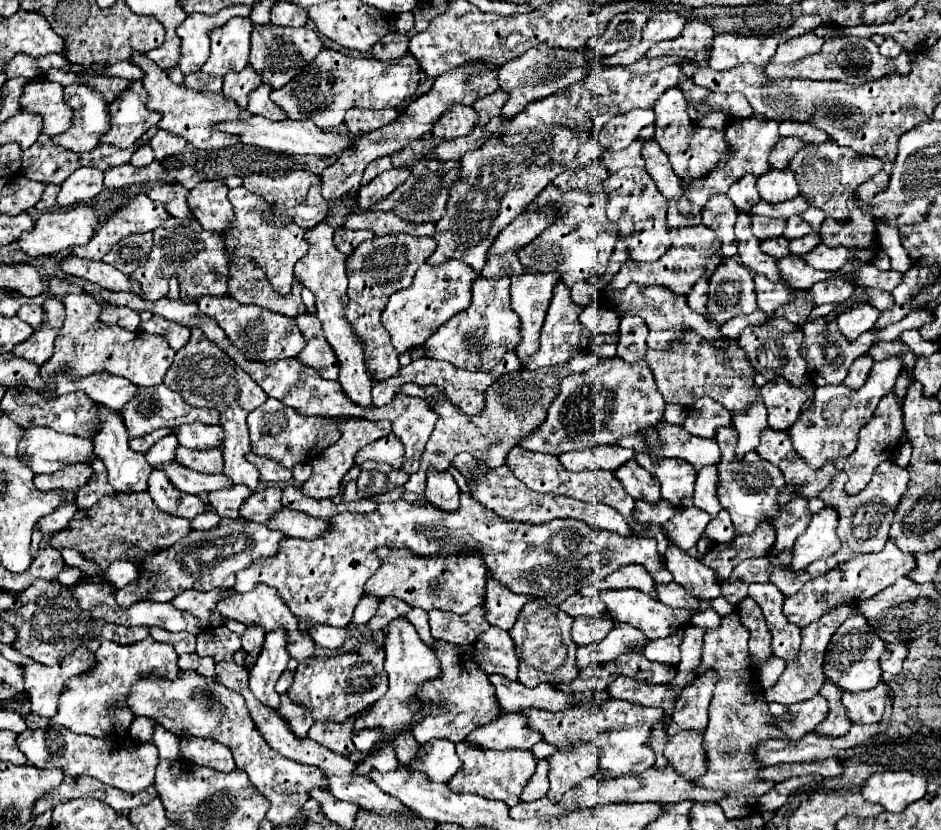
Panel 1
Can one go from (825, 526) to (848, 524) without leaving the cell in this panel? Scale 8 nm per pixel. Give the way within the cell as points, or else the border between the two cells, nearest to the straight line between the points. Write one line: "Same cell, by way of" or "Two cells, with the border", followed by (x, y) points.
Two cells, with the border (803, 573), (804, 569), (809, 567), (814, 561), (831, 557), (840, 548), (840, 538), (836, 533), (838, 514), (831, 511)

